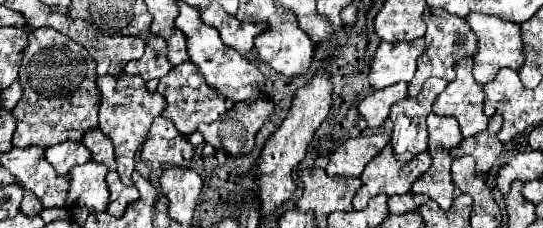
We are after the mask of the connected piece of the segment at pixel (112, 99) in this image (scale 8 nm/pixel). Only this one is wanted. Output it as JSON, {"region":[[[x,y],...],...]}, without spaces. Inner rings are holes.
{"region":[[[116,74],[116,76],[100,76],[96,80],[100,92],[102,92],[102,104],[100,104],[100,130],[108,134],[114,142],[116,150],[116,172],[120,174],[122,182],[126,186],[132,186],[132,172],[134,172],[134,156],[136,150],[142,146],[146,140],[146,134],[154,122],[156,116],[162,114],[166,102],[162,94],[150,92],[146,88],[146,82],[138,76],[128,76],[128,74]]]}

